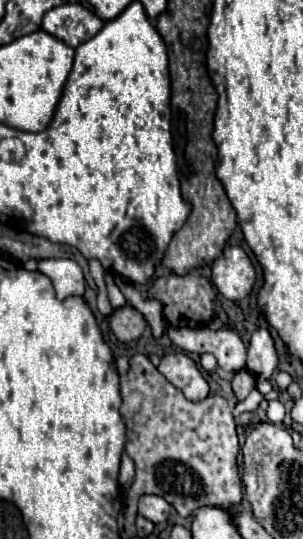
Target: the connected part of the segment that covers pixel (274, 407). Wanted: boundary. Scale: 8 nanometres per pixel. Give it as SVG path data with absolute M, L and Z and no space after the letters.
M279 400L270 401L266 410L267 418L270 422L283 422L285 417L285 407Z

